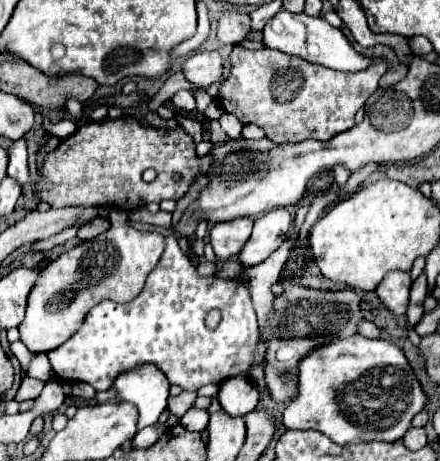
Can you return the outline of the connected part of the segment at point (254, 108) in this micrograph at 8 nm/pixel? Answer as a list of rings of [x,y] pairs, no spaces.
[[[236,45],[230,53],[230,75],[220,87],[218,101],[224,107],[226,113],[234,113],[242,125],[254,123],[264,129],[266,137],[274,143],[300,143],[306,139],[318,139],[328,141],[336,137],[338,133],[354,127],[354,115],[356,111],[366,103],[366,99],[376,91],[380,77],[386,73],[386,61],[384,59],[372,59],[372,65],[358,73],[342,73],[332,71],[322,65],[314,65],[308,61],[302,61],[298,57],[286,55],[282,51],[274,49],[258,49],[250,51],[240,45]]]

